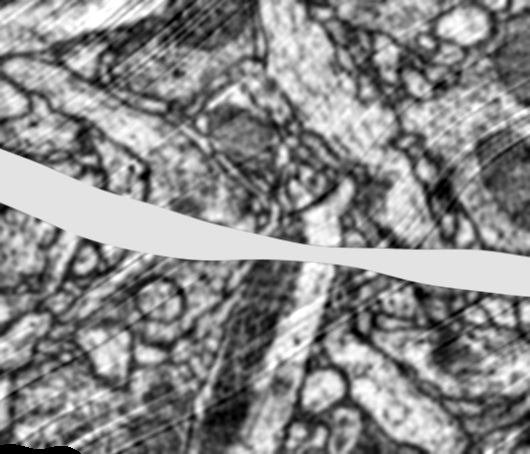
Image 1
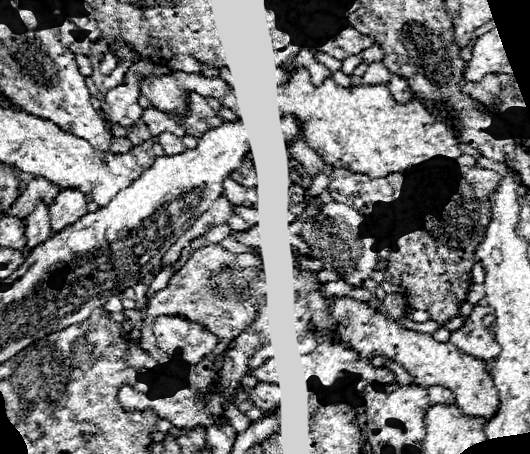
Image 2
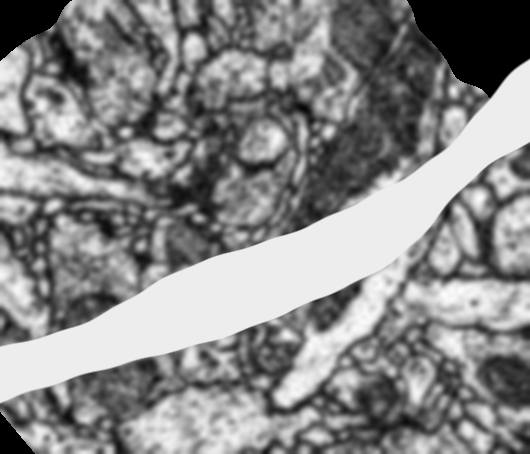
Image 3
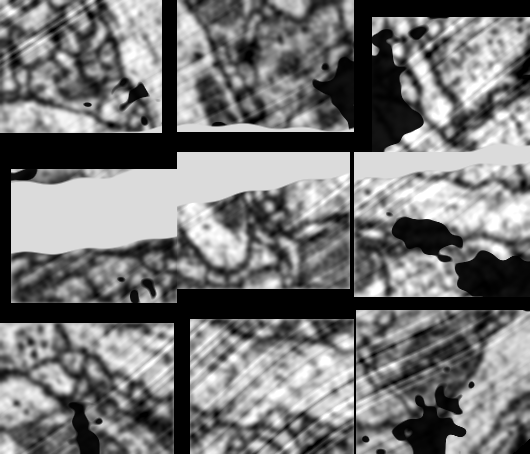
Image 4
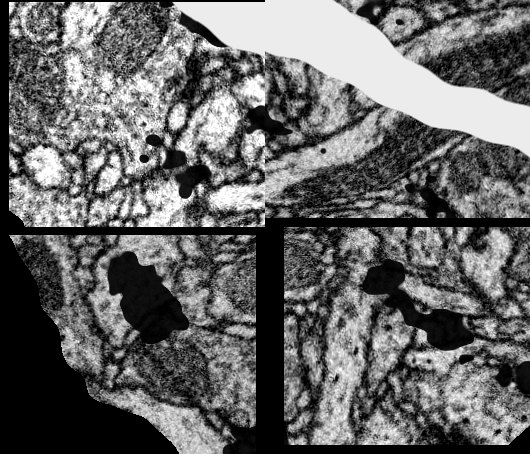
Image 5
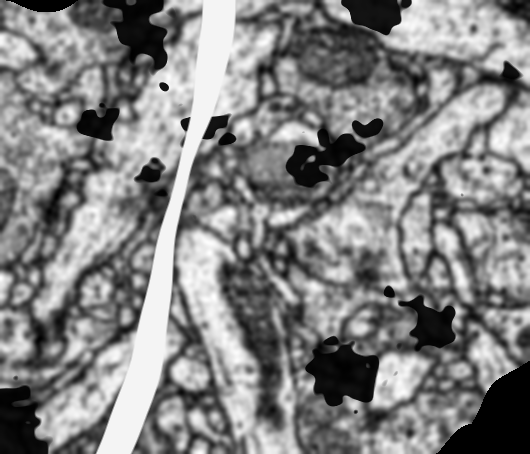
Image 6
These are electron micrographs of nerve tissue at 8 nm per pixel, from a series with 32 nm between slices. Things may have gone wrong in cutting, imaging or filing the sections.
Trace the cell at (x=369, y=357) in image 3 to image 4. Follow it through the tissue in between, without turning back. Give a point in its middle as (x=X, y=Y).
(x=190, y=267)

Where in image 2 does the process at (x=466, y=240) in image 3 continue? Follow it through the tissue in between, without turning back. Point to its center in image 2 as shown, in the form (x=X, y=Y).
(x=37, y=223)

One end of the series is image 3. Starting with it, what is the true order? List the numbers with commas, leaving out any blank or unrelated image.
3, 2, 5, 1, 6, 4

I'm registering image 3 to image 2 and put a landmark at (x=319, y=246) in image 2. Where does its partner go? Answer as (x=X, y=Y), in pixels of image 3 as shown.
(x=206, y=238)

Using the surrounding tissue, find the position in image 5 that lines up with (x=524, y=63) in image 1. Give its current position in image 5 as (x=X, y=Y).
(x=28, y=98)

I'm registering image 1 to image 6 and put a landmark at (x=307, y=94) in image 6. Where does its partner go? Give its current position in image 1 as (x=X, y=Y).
(x=229, y=56)

